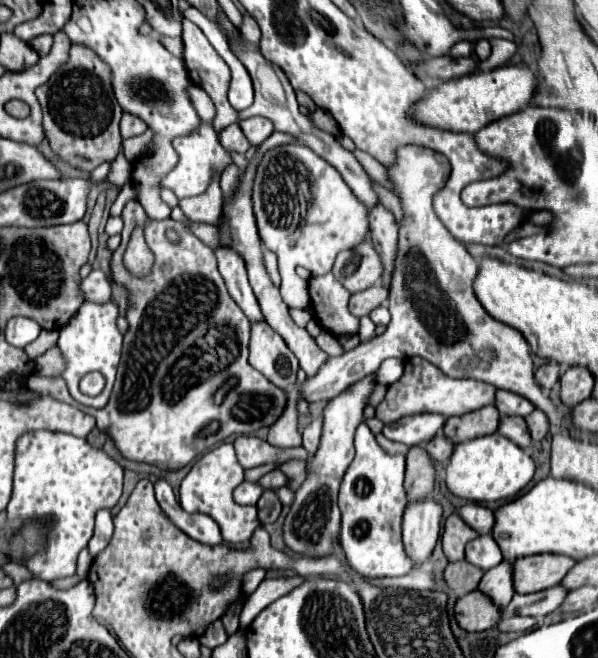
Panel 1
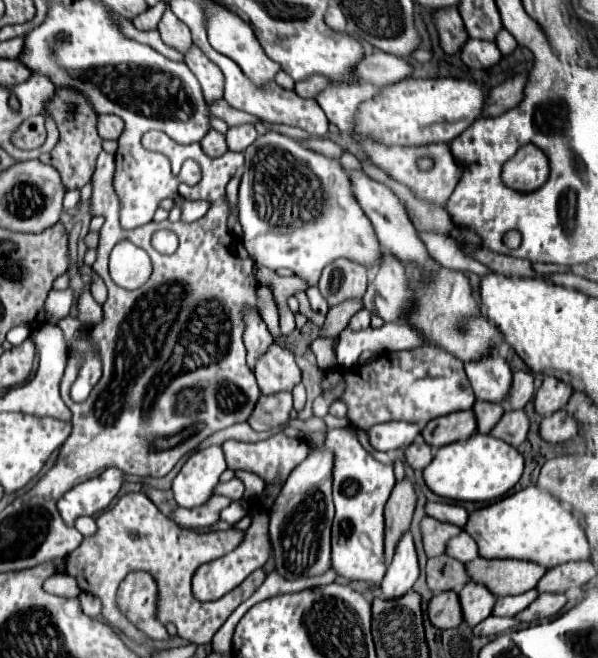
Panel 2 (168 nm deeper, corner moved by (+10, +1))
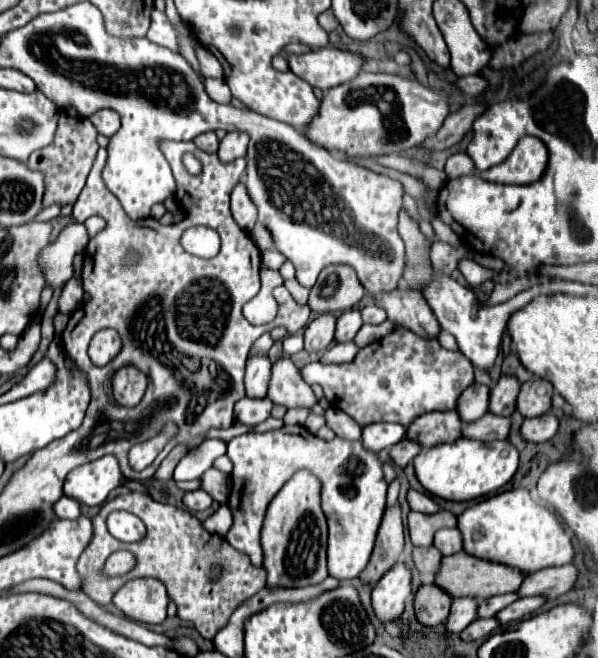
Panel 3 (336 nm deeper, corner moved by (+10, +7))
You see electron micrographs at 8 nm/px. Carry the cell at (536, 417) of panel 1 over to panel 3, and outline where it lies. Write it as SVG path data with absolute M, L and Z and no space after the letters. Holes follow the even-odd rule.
M486 413L486 417L474 423L466 423L462 427L462 437L476 441L496 441L496 439L506 439L508 431L510 431L510 419Z

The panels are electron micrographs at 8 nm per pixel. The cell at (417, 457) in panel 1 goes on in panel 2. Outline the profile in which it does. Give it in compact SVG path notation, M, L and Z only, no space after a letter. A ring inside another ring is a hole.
M408 477L396 483L392 495L386 503L384 519L386 519L386 561L392 559L396 543L400 535L410 527L412 515L416 507L416 491Z

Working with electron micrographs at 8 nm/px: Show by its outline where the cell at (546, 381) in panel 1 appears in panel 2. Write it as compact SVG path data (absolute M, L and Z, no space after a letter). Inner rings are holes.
M518 371L514 373L514 381L512 381L512 391L510 391L510 407L512 409L522 409L536 393L534 387L534 375L528 371Z

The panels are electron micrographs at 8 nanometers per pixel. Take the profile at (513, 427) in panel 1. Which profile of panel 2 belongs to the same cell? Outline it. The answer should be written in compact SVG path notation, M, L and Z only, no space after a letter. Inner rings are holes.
M476 401L474 403L474 413L476 413L476 421L478 421L478 433L490 433L494 429L494 425L498 423L498 419L502 419L504 409L500 403L482 403Z

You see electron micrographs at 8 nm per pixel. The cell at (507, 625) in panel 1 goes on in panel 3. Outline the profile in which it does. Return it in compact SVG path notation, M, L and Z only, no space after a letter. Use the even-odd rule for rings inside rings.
M494 617L492 619L474 619L460 635L464 641L476 641L476 639L488 637L496 627L498 627L498 621Z

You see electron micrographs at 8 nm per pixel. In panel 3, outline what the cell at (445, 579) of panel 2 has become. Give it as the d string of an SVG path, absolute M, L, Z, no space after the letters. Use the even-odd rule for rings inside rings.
M414 547L412 549L412 557L414 557L414 565L422 575L424 583L432 583L434 573L438 571L442 553L436 547Z

